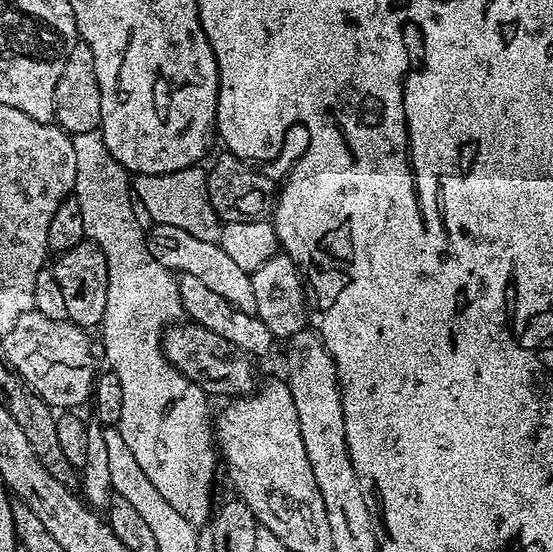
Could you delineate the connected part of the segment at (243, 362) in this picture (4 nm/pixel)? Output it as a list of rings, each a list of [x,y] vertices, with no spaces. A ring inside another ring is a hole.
[[[181,320],[168,327],[162,334],[164,355],[182,376],[196,382],[209,396],[221,394],[221,399],[231,400],[237,396],[253,393],[257,385],[256,374],[252,371],[253,359],[242,348],[230,344],[222,336],[202,328],[197,322]],[[256,382],[256,383],[255,383]],[[253,385],[253,386],[252,386]]]

